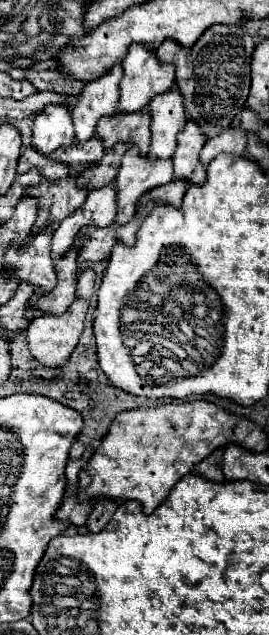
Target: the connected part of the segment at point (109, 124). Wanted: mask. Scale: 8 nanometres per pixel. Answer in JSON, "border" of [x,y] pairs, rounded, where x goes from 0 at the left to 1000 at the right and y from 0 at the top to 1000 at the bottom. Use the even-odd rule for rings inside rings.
{"border":[[[543,169],[528,178],[439,178],[424,184],[379,184],[349,213],[379,219],[394,238],[409,238],[431,225],[468,225],[476,231],[513,231],[520,244],[543,244],[558,231],[558,175]]]}

